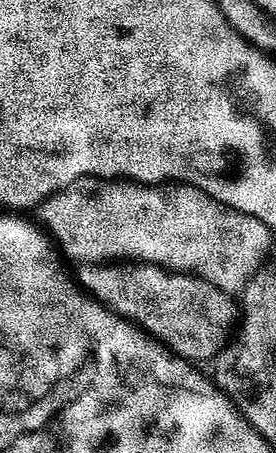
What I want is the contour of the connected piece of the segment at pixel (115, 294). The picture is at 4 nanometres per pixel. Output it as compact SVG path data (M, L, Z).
M85 262L82 265L75 276L89 295L144 328L178 356L194 362L212 361L228 345L235 328L235 321L229 316L234 297L203 277L144 262L121 262L116 266Z

